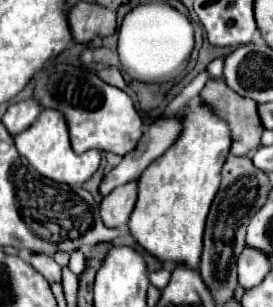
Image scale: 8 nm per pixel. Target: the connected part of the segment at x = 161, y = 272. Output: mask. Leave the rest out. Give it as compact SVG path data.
M158 269L158 271L154 271L154 273L150 273L150 283L154 285L154 287L158 287L158 289L162 289L162 287L166 287L168 283L170 283L170 271L168 269Z

